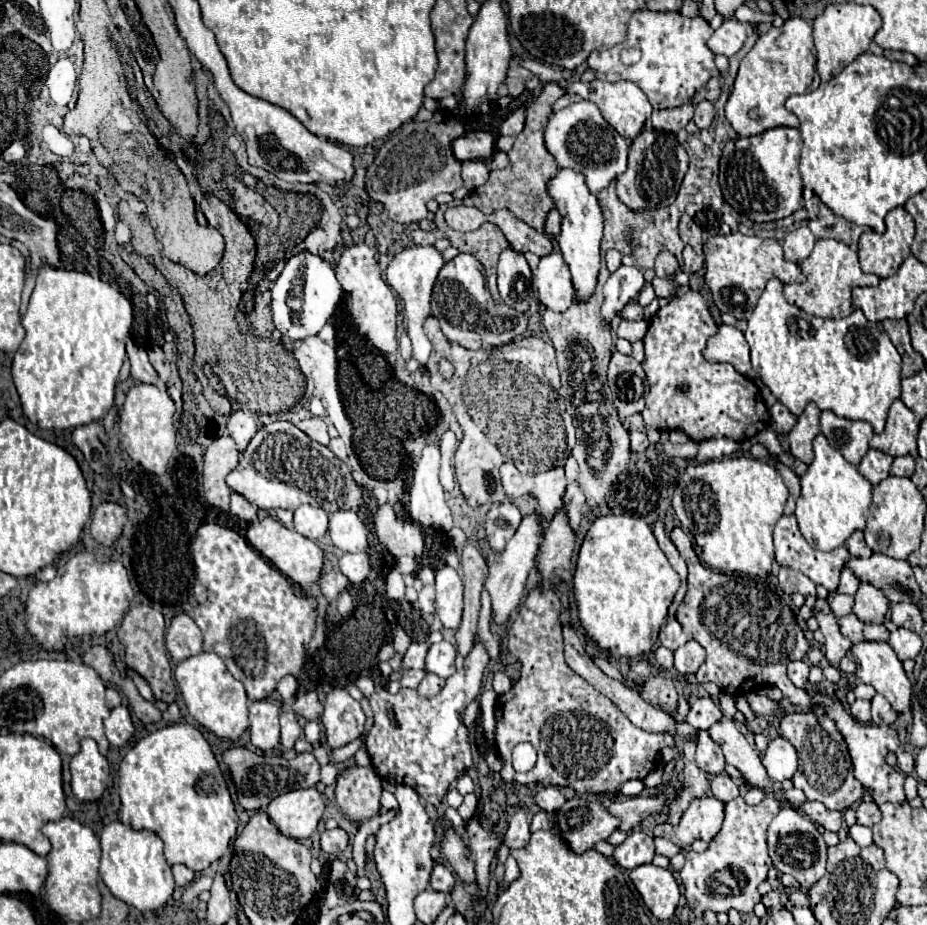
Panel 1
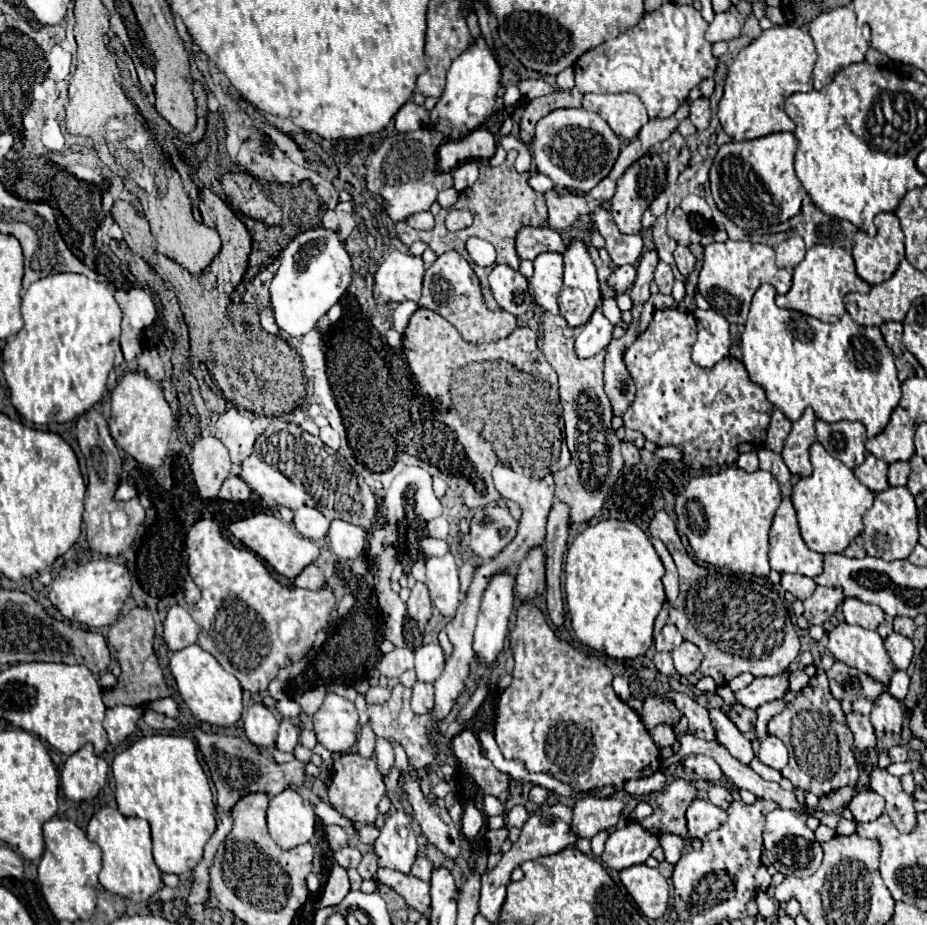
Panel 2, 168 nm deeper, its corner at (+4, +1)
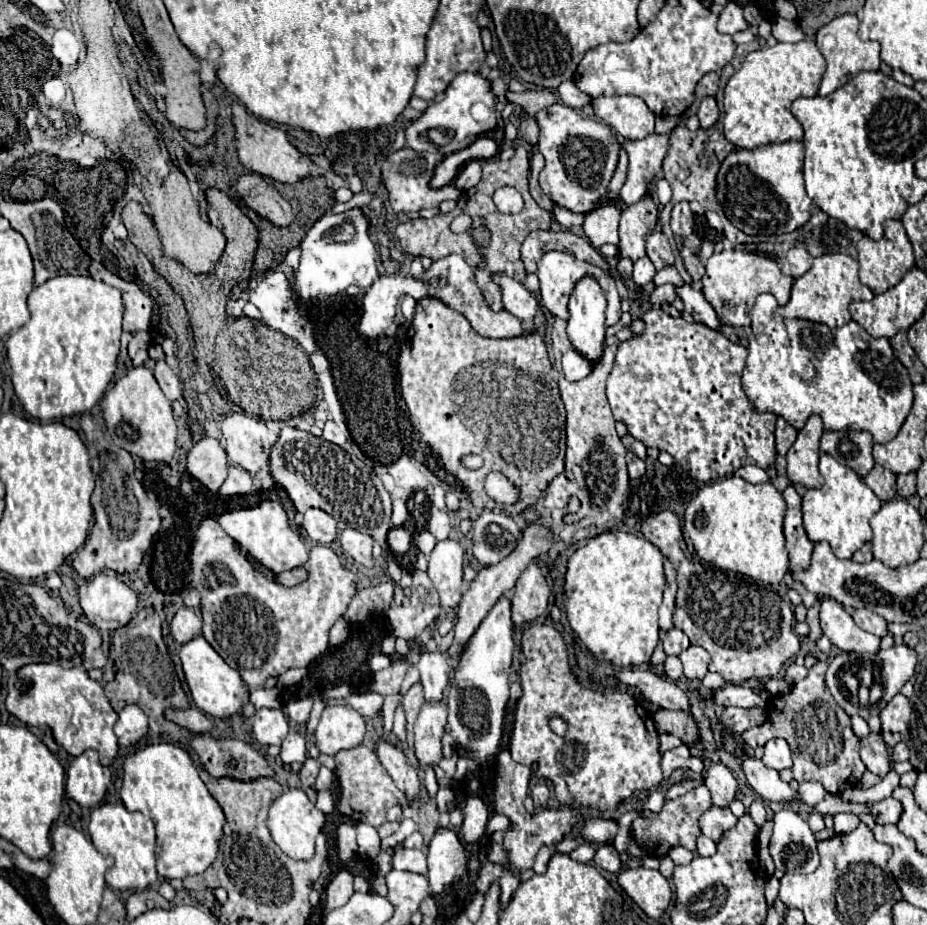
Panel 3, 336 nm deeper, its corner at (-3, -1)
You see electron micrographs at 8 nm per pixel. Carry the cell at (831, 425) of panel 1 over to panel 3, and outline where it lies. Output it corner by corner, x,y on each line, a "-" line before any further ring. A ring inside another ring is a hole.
825,431
821,437
821,451
829,453
835,461
851,467
859,477
865,477
875,463
871,447
873,447
873,437
869,431

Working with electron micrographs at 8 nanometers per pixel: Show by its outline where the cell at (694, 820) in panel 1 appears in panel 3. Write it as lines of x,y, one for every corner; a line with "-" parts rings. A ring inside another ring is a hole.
711,807
699,817
699,827
705,837
719,841
725,831
729,831
737,823
737,817
727,807

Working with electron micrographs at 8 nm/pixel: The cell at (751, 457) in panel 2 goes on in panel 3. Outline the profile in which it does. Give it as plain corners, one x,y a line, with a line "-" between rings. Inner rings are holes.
745,465
745,467
737,469
735,475
743,477
749,483
765,483
765,481
769,481
769,473
765,469
761,469
761,467
757,467
757,465

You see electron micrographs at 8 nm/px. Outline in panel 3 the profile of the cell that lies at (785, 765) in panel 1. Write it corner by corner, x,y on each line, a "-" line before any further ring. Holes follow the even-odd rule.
771,739
765,743
765,755
761,759
767,767
781,771
791,767
791,749
785,739

